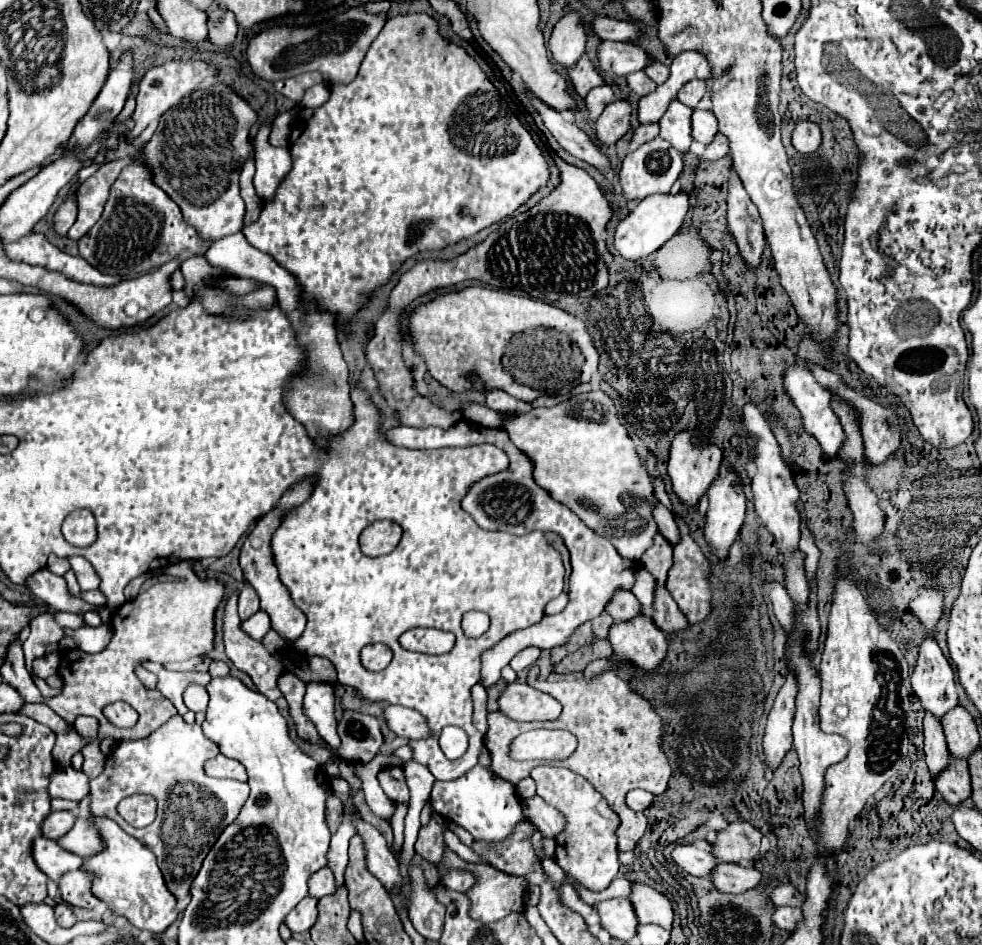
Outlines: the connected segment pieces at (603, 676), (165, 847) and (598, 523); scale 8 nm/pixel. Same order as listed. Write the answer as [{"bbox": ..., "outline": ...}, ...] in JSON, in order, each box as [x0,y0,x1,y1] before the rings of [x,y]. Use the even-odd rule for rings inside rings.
[{"bbox":[484,667,672,851],"outline":[[[538,667],[528,669],[526,683],[534,689],[548,691],[554,699],[558,699],[564,709],[562,715],[556,721],[534,721],[534,723],[520,723],[508,719],[504,713],[490,713],[488,715],[488,733],[484,735],[484,745],[488,747],[492,755],[492,769],[508,779],[510,783],[518,783],[520,779],[528,777],[530,769],[538,765],[534,763],[516,763],[508,759],[508,745],[514,737],[518,737],[524,731],[530,729],[566,729],[578,739],[576,751],[564,759],[554,761],[554,765],[566,767],[578,775],[582,775],[588,783],[594,785],[594,789],[608,801],[608,805],[618,813],[620,825],[616,829],[618,835],[618,849],[620,851],[632,851],[640,837],[646,831],[646,817],[644,813],[634,813],[628,809],[624,797],[630,789],[646,789],[654,795],[660,795],[666,791],[668,777],[672,773],[666,755],[660,749],[660,729],[662,719],[654,713],[650,703],[636,693],[630,691],[630,687],[618,679],[612,671],[602,671],[600,675],[592,679],[576,679],[576,681],[542,681],[538,679]]]},{"bbox":[90,715,250,899],"outline":[[[176,715],[146,739],[120,743],[114,753],[108,755],[104,771],[90,781],[90,811],[94,815],[114,819],[128,835],[136,837],[152,849],[164,875],[166,887],[176,899],[182,899],[190,893],[190,885],[198,875],[204,857],[222,833],[220,829],[228,827],[238,817],[250,795],[246,783],[234,779],[212,779],[204,773],[204,761],[212,759],[218,753],[218,745],[202,733],[200,725],[188,725],[180,715]],[[136,793],[152,795],[158,803],[154,823],[144,829],[128,825],[116,811],[118,801]],[[208,799],[212,799],[216,805],[216,811],[220,815],[218,821],[206,809]],[[146,833],[154,833],[162,841],[146,843]]]},{"bbox":[460,391,658,561],"outline":[[[588,391],[572,395],[568,401],[562,401],[554,407],[538,407],[530,409],[528,413],[516,413],[512,417],[504,417],[482,403],[466,403],[460,413],[464,419],[474,421],[482,427],[504,429],[516,449],[520,449],[534,463],[534,481],[542,489],[546,489],[554,501],[566,505],[572,513],[576,513],[594,533],[606,537],[622,557],[626,557],[628,561],[638,561],[646,547],[650,547],[654,533],[658,533],[658,527],[650,517],[650,505],[656,501],[656,497],[652,495],[646,467],[636,455],[626,429],[620,425],[616,407],[608,395],[604,395],[602,391]]]}]

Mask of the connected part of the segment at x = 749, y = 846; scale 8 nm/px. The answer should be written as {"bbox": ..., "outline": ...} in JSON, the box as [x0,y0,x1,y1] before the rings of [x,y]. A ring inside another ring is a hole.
{"bbox":[710,821,760,863],"outline":[[[744,821],[728,823],[726,829],[716,831],[714,841],[710,843],[714,849],[714,857],[726,863],[754,861],[760,855],[760,831]]]}

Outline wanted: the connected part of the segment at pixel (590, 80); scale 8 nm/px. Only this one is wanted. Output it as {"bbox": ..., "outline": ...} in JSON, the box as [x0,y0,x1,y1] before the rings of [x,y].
{"bbox":[568,55,604,99],"outline":[[[582,55],[578,59],[578,63],[572,69],[568,69],[568,77],[570,77],[570,83],[572,83],[574,95],[578,99],[584,99],[590,89],[594,89],[594,87],[604,83],[602,75],[596,71],[596,67],[588,59],[588,55]]]}

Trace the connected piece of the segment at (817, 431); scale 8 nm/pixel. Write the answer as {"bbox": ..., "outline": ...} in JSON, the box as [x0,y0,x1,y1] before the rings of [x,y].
{"bbox":[784,359,846,457],"outline":[[[798,359],[784,375],[784,389],[790,395],[790,399],[794,401],[794,405],[800,409],[802,413],[802,423],[804,429],[814,435],[818,439],[818,443],[822,445],[822,451],[826,457],[834,457],[834,453],[840,451],[840,447],[846,441],[846,433],[838,421],[838,417],[834,417],[834,413],[830,411],[830,393],[826,389],[822,389],[814,377],[810,375],[810,371],[806,369],[806,363],[802,359]]]}

